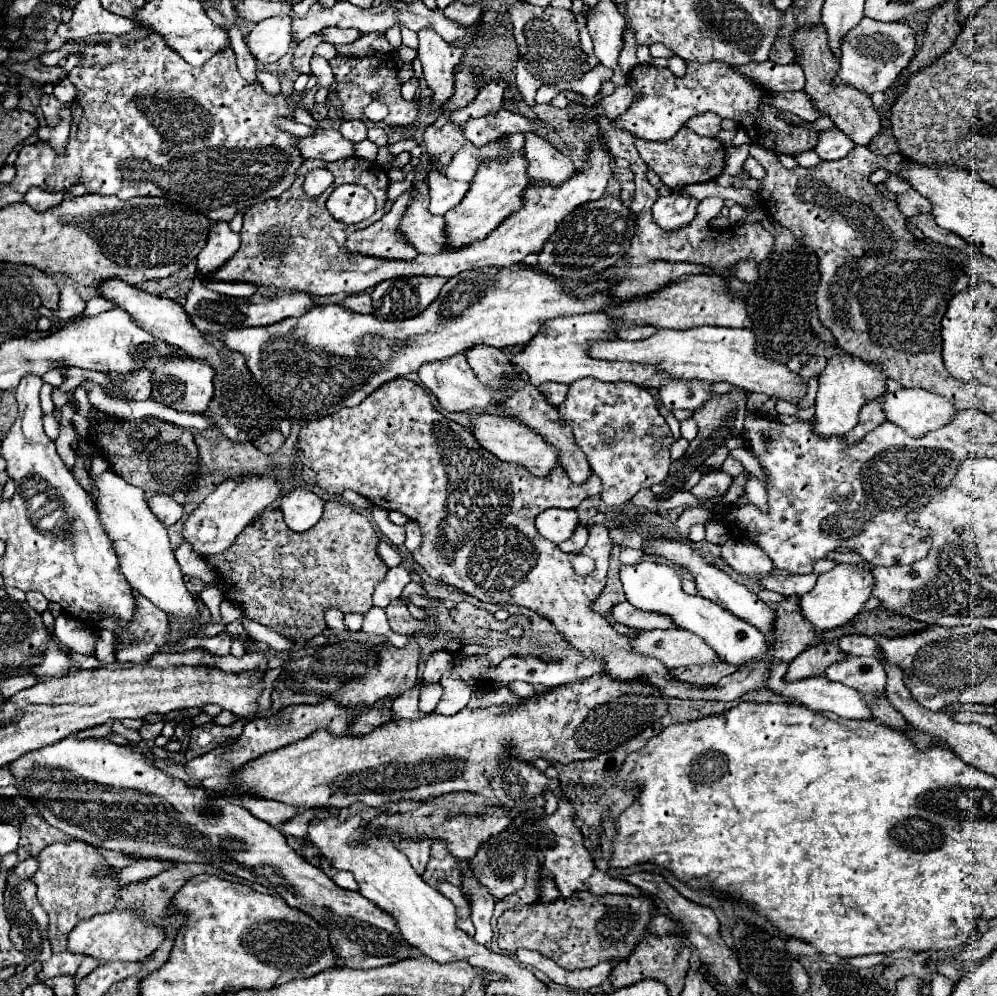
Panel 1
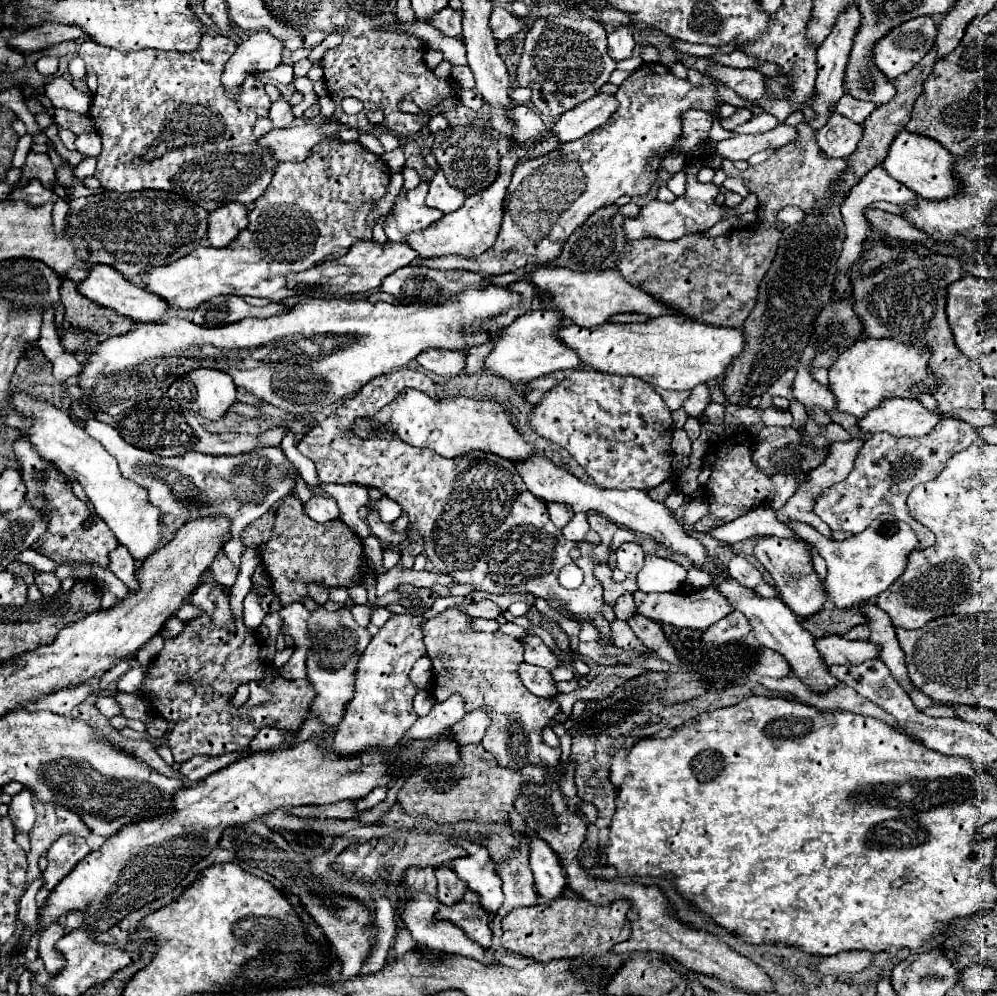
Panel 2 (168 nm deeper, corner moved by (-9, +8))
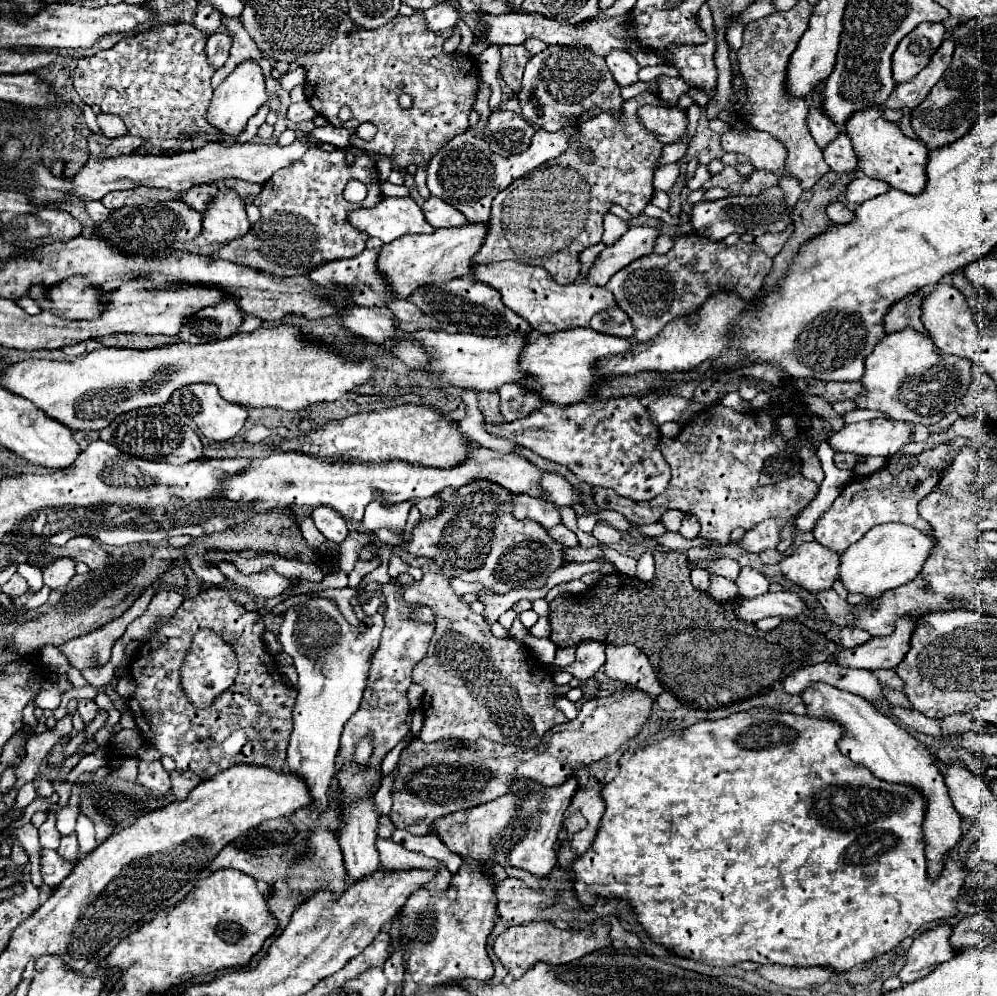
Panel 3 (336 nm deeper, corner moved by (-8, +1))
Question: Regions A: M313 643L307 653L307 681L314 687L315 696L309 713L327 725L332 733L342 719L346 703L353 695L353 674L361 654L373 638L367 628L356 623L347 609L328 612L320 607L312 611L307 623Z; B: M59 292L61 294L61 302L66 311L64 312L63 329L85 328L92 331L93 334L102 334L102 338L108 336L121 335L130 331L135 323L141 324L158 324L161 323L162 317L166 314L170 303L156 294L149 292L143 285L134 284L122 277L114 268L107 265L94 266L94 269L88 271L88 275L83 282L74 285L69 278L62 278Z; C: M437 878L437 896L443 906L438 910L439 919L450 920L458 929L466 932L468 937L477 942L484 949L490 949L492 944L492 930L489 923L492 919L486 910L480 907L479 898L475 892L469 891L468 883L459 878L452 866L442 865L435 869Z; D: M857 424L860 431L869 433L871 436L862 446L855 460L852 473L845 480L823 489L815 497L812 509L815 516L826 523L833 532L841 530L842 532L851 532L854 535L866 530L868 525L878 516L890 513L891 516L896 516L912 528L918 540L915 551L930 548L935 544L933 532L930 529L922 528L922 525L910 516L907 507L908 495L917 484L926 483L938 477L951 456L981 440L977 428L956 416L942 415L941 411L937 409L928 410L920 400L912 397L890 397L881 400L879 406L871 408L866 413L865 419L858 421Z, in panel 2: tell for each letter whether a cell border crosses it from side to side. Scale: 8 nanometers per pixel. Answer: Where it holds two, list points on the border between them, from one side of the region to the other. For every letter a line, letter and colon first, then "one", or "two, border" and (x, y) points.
A: one
B: two, border (77, 285), (76, 289), (88, 299), (100, 305), (110, 307), (128, 317), (134, 323)
C: two, border (469, 891), (457, 903), (443, 905)
D: two, border (943, 415), (932, 429), (920, 436), (894, 435), (888, 431), (876, 431), (871, 435)

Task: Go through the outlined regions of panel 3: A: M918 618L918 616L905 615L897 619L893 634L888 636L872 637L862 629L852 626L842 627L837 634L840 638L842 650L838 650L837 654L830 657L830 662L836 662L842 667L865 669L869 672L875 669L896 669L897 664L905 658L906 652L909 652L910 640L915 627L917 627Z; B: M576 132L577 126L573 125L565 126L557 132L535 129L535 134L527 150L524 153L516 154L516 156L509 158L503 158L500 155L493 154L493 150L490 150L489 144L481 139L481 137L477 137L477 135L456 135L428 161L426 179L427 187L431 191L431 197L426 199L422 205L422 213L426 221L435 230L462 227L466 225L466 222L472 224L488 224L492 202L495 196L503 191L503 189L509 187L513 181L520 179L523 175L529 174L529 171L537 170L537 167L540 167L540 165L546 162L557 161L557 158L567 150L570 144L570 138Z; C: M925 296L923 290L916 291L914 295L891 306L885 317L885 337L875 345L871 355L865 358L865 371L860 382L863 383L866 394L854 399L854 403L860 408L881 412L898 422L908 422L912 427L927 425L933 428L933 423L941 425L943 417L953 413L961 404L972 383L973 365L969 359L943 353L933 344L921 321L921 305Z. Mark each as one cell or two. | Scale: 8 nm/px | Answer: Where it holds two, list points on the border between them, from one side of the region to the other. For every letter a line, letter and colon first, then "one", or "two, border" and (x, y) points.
A: two, border (871, 637), (858, 646), (842, 650)
B: two, border (431, 196), (442, 198), (454, 206), (466, 221)
C: two, border (886, 334), (911, 326), (915, 330), (927, 335)

